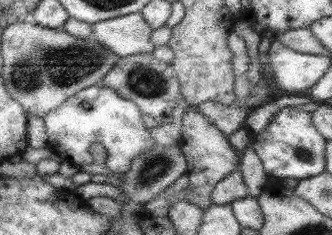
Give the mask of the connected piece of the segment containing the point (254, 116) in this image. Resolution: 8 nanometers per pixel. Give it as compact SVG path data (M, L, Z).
M279 93L277 97L274 97L274 100L254 109L245 122L245 128L250 135L260 134L260 132L264 132L264 128L272 122L272 118L280 112L281 108L284 108L285 106L300 106L301 104L308 104L308 102L313 101L314 100L310 95L293 96Z

